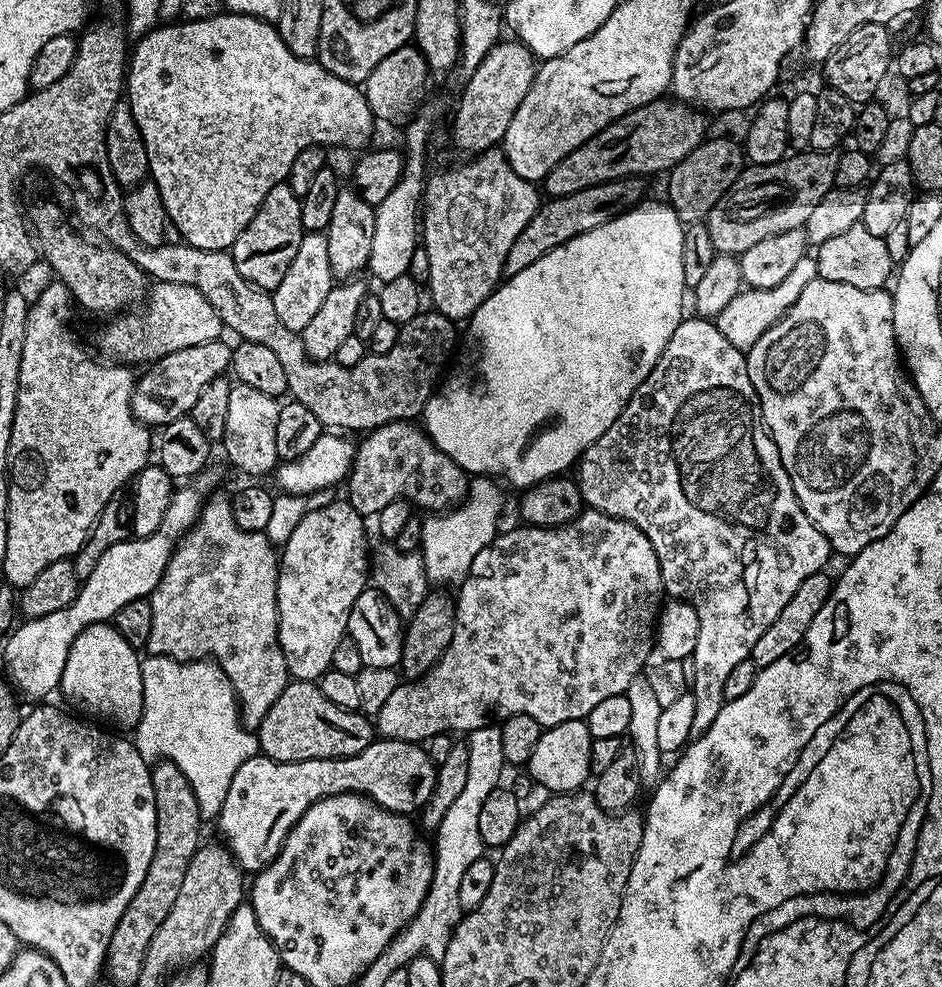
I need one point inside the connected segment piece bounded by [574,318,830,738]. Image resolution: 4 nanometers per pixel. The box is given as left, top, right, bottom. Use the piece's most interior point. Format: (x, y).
(732, 539)

